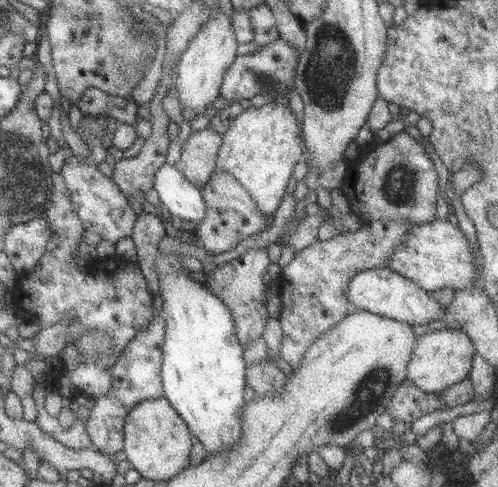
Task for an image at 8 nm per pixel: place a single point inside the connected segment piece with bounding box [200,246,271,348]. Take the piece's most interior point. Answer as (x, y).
(239, 284)

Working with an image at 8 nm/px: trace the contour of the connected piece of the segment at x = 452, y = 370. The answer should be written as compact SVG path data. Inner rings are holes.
M462 329L428 331L417 339L408 365L407 379L424 392L440 394L453 384L469 378L475 353L472 339Z

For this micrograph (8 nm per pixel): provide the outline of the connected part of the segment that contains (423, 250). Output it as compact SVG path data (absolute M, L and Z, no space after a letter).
M436 218L429 223L415 223L413 229L405 236L405 242L395 248L395 252L389 256L389 262L386 266L392 271L413 280L414 284L421 286L426 291L442 288L452 288L454 291L458 291L474 286L474 281L481 279L480 268L476 268L474 260L474 248L460 227L454 226L449 220Z

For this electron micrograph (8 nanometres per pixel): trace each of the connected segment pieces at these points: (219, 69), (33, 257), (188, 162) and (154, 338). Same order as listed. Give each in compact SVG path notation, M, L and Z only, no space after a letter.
M214 10L212 18L208 22L204 22L200 32L192 38L192 42L182 54L180 64L177 66L177 83L175 85L182 108L206 109L206 105L220 96L224 76L237 59L238 46L233 20L230 20L228 14L224 14L221 10Z
M44 215L26 223L12 225L5 234L2 248L14 265L15 273L32 273L45 253L51 230Z
M211 127L191 133L174 166L192 184L202 188L215 171L223 136Z
M160 312L158 316L150 321L150 324L137 332L137 336L130 340L119 360L111 368L112 388L109 393L95 398L94 406L90 409L85 427L87 435L91 438L92 447L102 454L113 457L122 456L125 445L123 428L126 415L139 402L157 399L164 394L161 368L166 325L166 319Z

